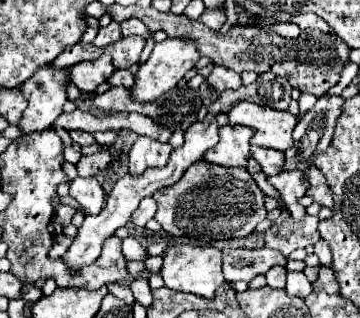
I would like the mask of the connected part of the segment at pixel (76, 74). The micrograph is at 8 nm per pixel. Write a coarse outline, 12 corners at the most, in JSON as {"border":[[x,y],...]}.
{"border":[[110,55],[78,63],[70,81],[92,93],[114,73]]}

